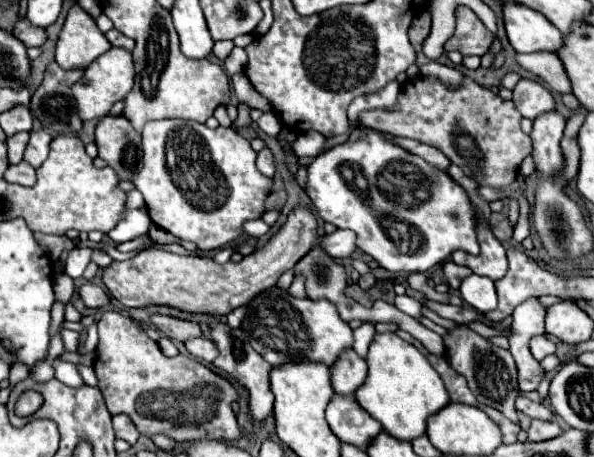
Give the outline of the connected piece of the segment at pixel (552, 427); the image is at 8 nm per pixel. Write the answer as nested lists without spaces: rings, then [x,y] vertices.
[[[531,421],[531,427],[527,431],[527,441],[547,441],[553,437],[559,437],[563,433],[561,425],[557,421]]]

